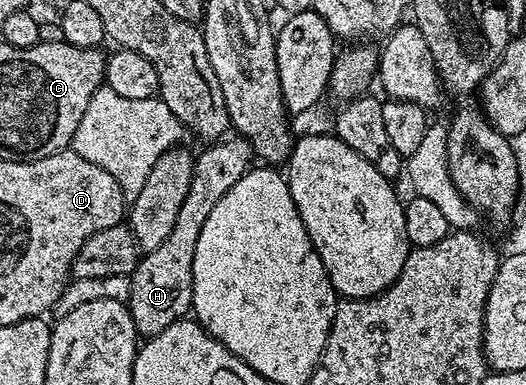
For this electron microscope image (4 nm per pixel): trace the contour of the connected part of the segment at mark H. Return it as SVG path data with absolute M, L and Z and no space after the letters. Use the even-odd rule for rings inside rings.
M237 133L207 144L201 155L195 156L192 164L190 187L186 189L186 201L178 209L174 229L166 236L166 241L158 249L147 252L131 273L130 293L126 304L128 312L140 337L151 337L162 333L174 321L185 318L192 310L192 270L194 269L194 249L206 217L214 210L214 205L226 197L226 193L249 170L254 156L251 145Z

